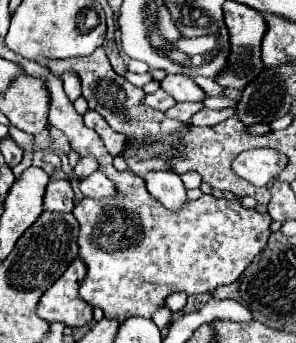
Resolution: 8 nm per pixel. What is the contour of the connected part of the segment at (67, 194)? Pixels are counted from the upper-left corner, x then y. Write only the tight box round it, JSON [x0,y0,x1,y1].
[44,179,74,211]

